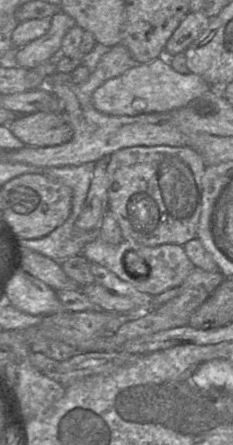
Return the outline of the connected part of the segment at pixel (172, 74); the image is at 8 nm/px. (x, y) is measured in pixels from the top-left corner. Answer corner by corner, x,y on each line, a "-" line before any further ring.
165,57
137,64
125,73
107,80
92,94
95,109
108,115
139,115
168,112
186,106
212,88
201,76
189,72
180,74

